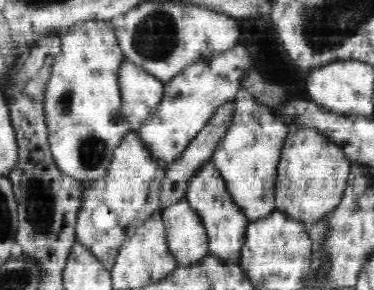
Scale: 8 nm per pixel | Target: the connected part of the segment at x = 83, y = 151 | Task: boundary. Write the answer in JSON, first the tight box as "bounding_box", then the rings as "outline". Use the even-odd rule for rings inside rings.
{"bounding_box":[44,20,132,181],"outline":[[[83,20],[60,36],[61,50],[46,83],[44,115],[57,168],[81,181],[107,174],[115,149],[132,128],[121,112],[119,70],[125,56],[110,21]]]}

